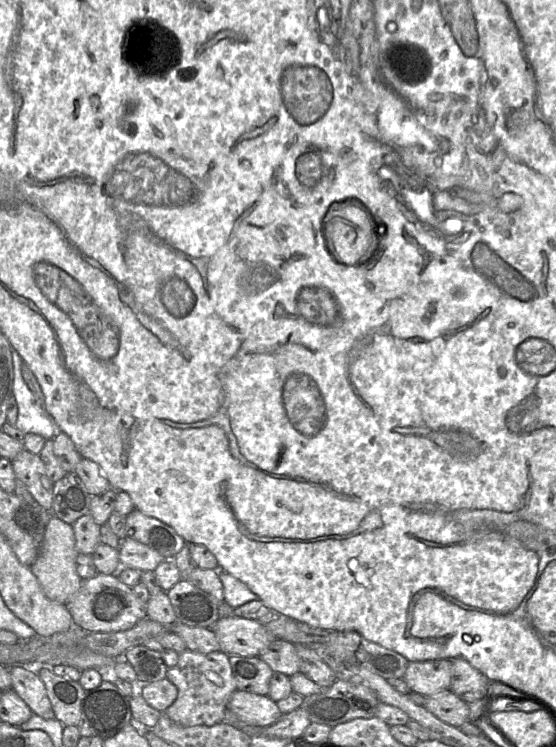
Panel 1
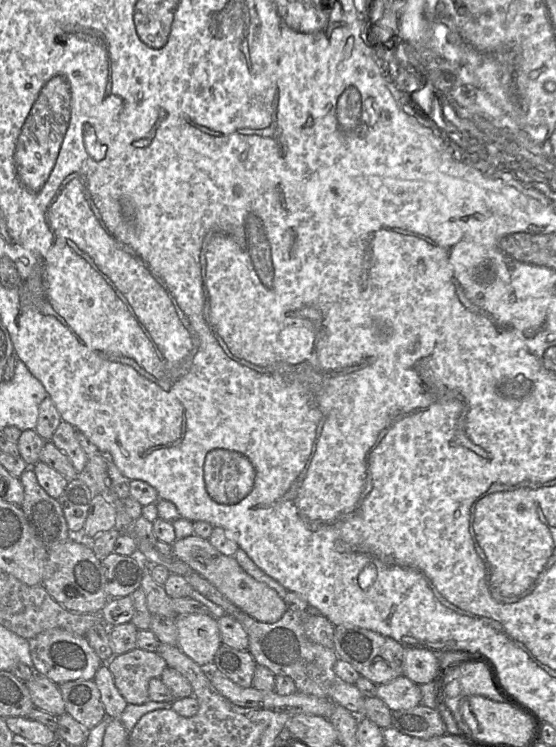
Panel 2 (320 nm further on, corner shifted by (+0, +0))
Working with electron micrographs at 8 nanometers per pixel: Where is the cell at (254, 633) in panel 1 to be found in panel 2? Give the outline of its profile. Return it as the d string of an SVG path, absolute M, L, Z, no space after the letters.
M186 614L174 620L178 648L202 668L209 667L222 645L217 619L212 615Z

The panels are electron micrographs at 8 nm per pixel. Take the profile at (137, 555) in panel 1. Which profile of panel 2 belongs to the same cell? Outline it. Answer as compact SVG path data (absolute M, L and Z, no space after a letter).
M192 535L176 539L172 544L173 553L187 563L194 571L209 581L223 596L257 621L275 623L287 611L284 600L266 584L247 574L234 556L226 556L214 548L208 539Z

